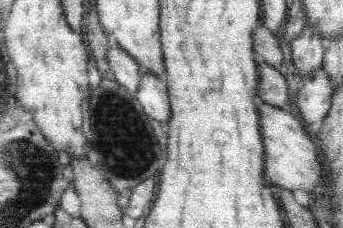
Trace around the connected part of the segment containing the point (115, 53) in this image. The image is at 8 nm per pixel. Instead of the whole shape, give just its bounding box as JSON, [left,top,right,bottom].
[106,42,139,95]

